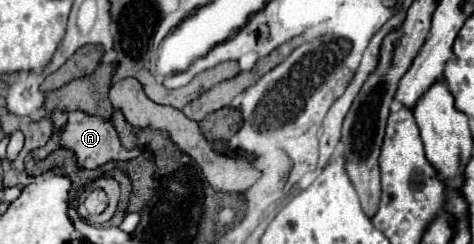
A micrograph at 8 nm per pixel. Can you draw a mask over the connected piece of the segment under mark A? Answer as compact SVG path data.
M71 111L69 113L69 121L67 125L63 127L63 139L61 139L61 145L71 149L75 155L77 155L77 163L83 167L83 169L95 169L95 167L101 167L105 165L107 161L121 161L121 159L135 159L139 157L145 147L135 147L135 149L125 149L121 145L121 139L119 139L119 133L117 129L113 127L113 123L109 119L103 119L99 115L89 115L89 113L83 113L83 111Z

